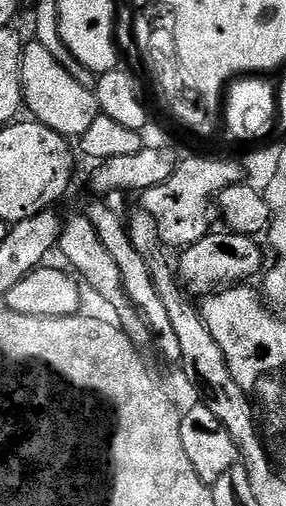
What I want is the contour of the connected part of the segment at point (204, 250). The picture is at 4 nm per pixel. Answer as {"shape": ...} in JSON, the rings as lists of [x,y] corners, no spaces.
{"shape":[[[212,230],[196,244],[190,244],[189,247],[182,249],[178,257],[178,278],[188,293],[210,294],[224,286],[235,286],[240,282],[250,281],[247,280],[250,276],[264,271],[263,248],[258,244],[260,241],[256,237],[230,230],[222,231]]]}

